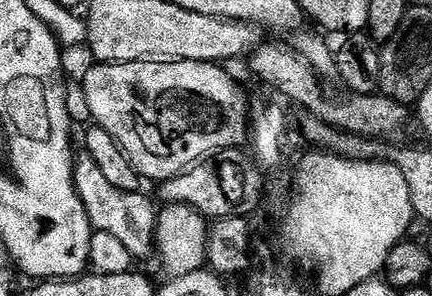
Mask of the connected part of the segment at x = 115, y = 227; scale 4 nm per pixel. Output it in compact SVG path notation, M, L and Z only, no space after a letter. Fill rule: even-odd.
M86 151L80 152L80 157L78 154L73 162L75 190L89 215L92 230L109 231L109 235L121 239L121 243L125 243L125 247L129 247L132 258L139 259L147 252L150 254L153 249L157 209L156 206L151 206L147 195L126 193L113 187L113 183L109 183L109 179L105 179L105 175L101 175L97 163L93 163L93 159Z

